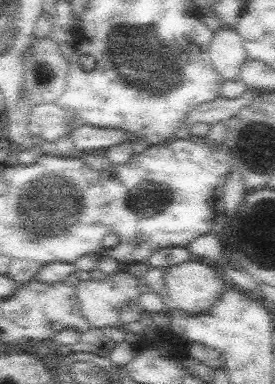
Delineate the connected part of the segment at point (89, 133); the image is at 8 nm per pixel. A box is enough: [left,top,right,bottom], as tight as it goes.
[70,124,126,152]

